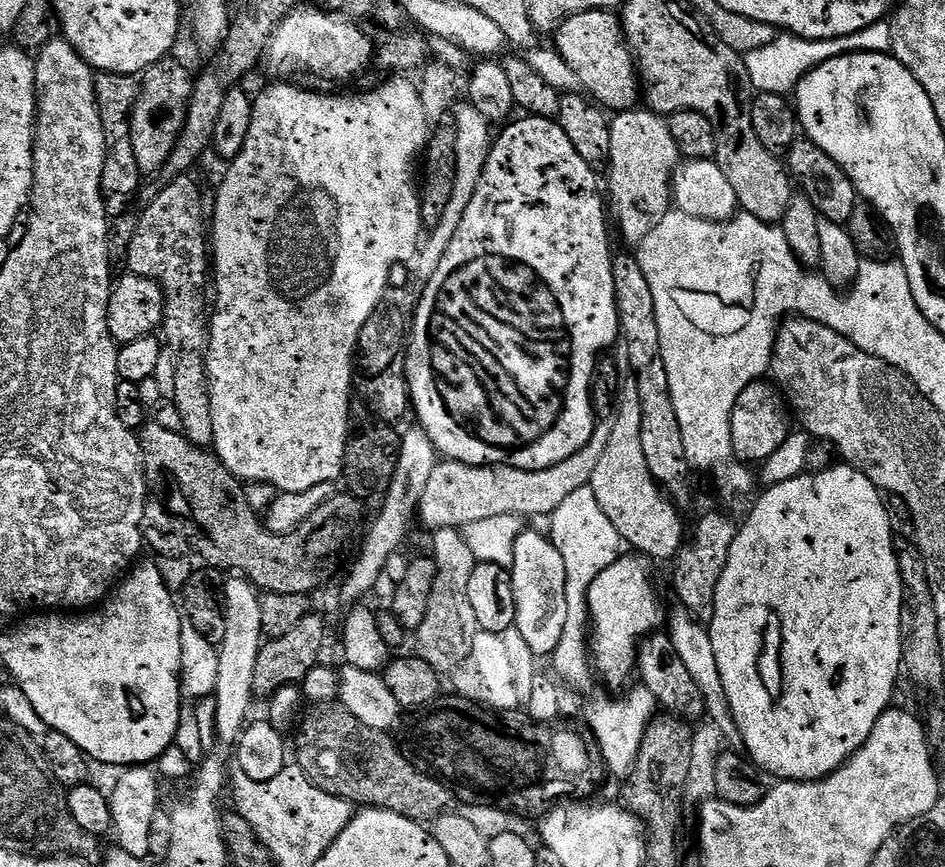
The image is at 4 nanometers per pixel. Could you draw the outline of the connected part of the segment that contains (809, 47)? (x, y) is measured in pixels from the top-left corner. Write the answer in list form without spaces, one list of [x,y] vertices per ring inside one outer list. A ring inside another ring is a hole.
[[[887,23],[872,24],[866,30],[855,32],[833,40],[803,40],[791,34],[777,35],[768,46],[744,56],[744,65],[748,71],[749,85],[757,93],[778,92],[788,94],[800,83],[801,78],[810,70],[814,70],[822,62],[833,60],[839,56],[847,56],[850,52],[888,52],[890,48],[890,28]]]

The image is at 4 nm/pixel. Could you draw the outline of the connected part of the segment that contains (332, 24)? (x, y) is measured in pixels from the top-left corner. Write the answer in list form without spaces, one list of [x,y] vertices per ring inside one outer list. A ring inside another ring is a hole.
[[[303,4],[293,8],[281,19],[264,48],[262,68],[272,78],[300,78],[296,76],[308,75],[344,84],[373,63],[374,40],[360,29],[363,27],[356,20]]]

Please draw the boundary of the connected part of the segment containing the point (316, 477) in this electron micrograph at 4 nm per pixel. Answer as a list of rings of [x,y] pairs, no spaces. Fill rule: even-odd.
[[[403,75],[392,76],[393,80],[388,80],[385,84],[380,84],[377,88],[372,88],[369,92],[360,92],[357,96],[323,96],[320,92],[307,92],[304,88],[299,88],[296,82],[272,82],[272,85],[259,97],[255,97],[252,106],[252,121],[250,122],[250,134],[246,134],[246,142],[242,150],[227,165],[228,173],[224,176],[224,181],[220,184],[220,189],[214,198],[215,208],[210,217],[210,252],[214,257],[214,284],[216,280],[216,313],[210,316],[210,331],[208,333],[208,393],[210,394],[210,410],[212,411],[212,444],[215,455],[220,457],[225,469],[231,472],[237,480],[241,482],[251,482],[254,484],[269,484],[276,488],[277,493],[300,492],[310,490],[311,487],[320,483],[333,483],[341,479],[344,471],[344,455],[346,446],[350,439],[348,432],[348,415],[352,412],[352,400],[354,401],[354,357],[358,352],[360,343],[360,331],[362,326],[366,326],[366,318],[374,314],[374,310],[380,305],[380,300],[390,287],[388,279],[392,276],[396,264],[403,260],[412,260],[416,256],[416,247],[420,244],[420,220],[422,221],[422,200],[418,195],[418,184],[412,181],[412,171],[417,171],[418,161],[422,153],[428,146],[430,135],[430,123],[426,112],[422,106],[422,98],[419,97],[417,85],[411,79]],[[312,280],[314,282],[314,294],[312,300],[316,304],[325,304],[324,309],[308,308],[308,295],[312,292]]]

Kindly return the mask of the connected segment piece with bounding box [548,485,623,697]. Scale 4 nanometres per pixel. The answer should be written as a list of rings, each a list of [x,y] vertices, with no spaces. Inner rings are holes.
[[[591,485],[579,487],[573,494],[569,494],[552,512],[548,523],[550,523],[548,537],[562,557],[566,574],[566,621],[560,642],[550,657],[550,663],[556,672],[555,677],[562,683],[566,692],[568,690],[576,696],[591,697],[598,680],[590,665],[591,616],[588,588],[593,584],[594,579],[598,578],[607,567],[612,566],[622,554],[623,540],[614,529],[614,524],[598,506]]]

